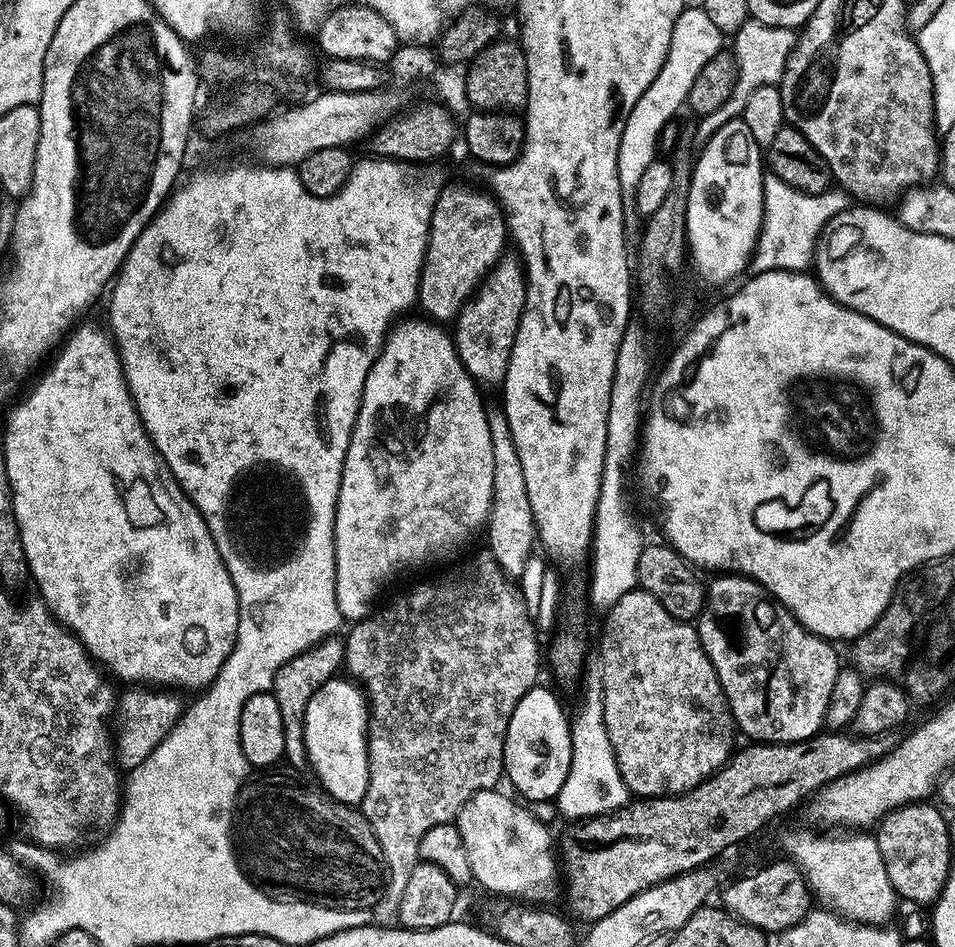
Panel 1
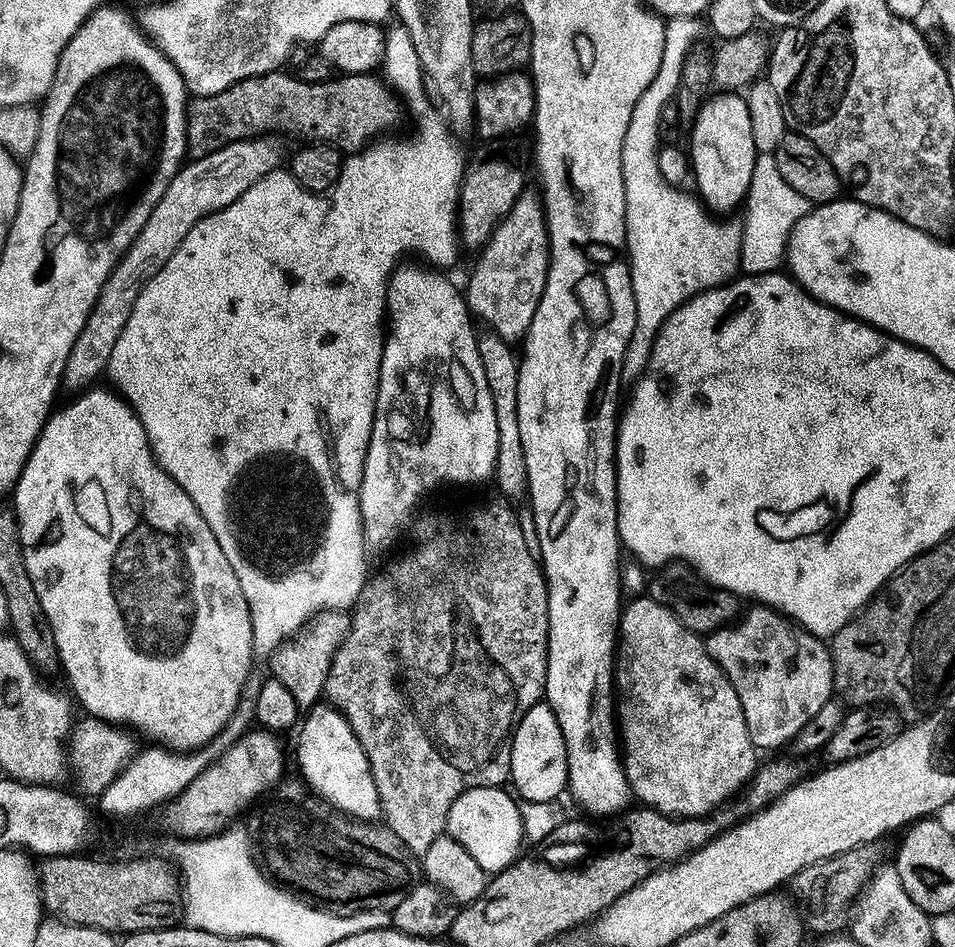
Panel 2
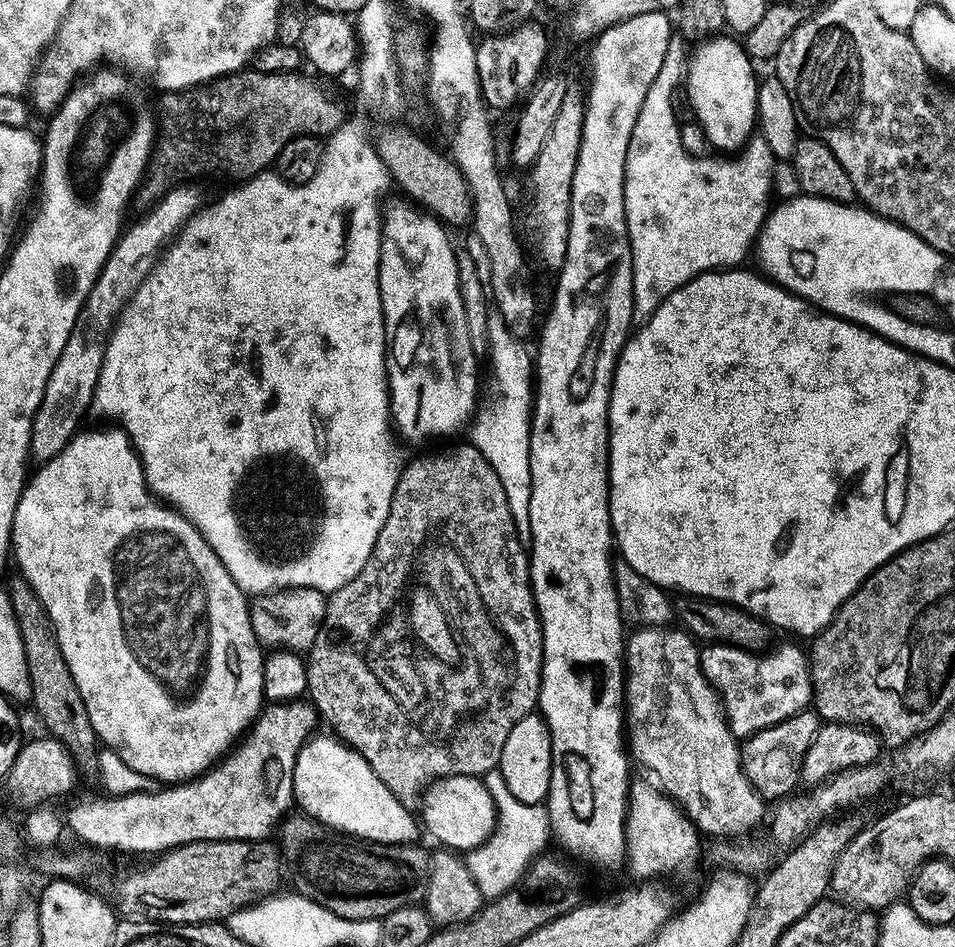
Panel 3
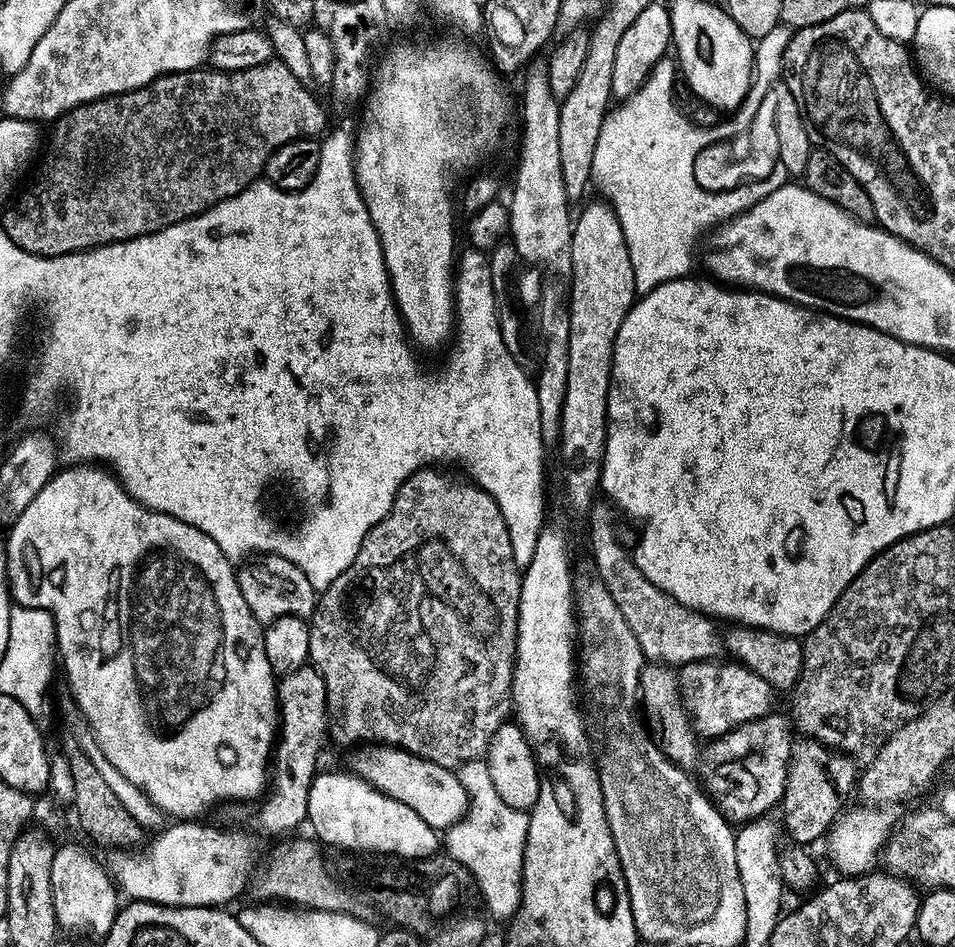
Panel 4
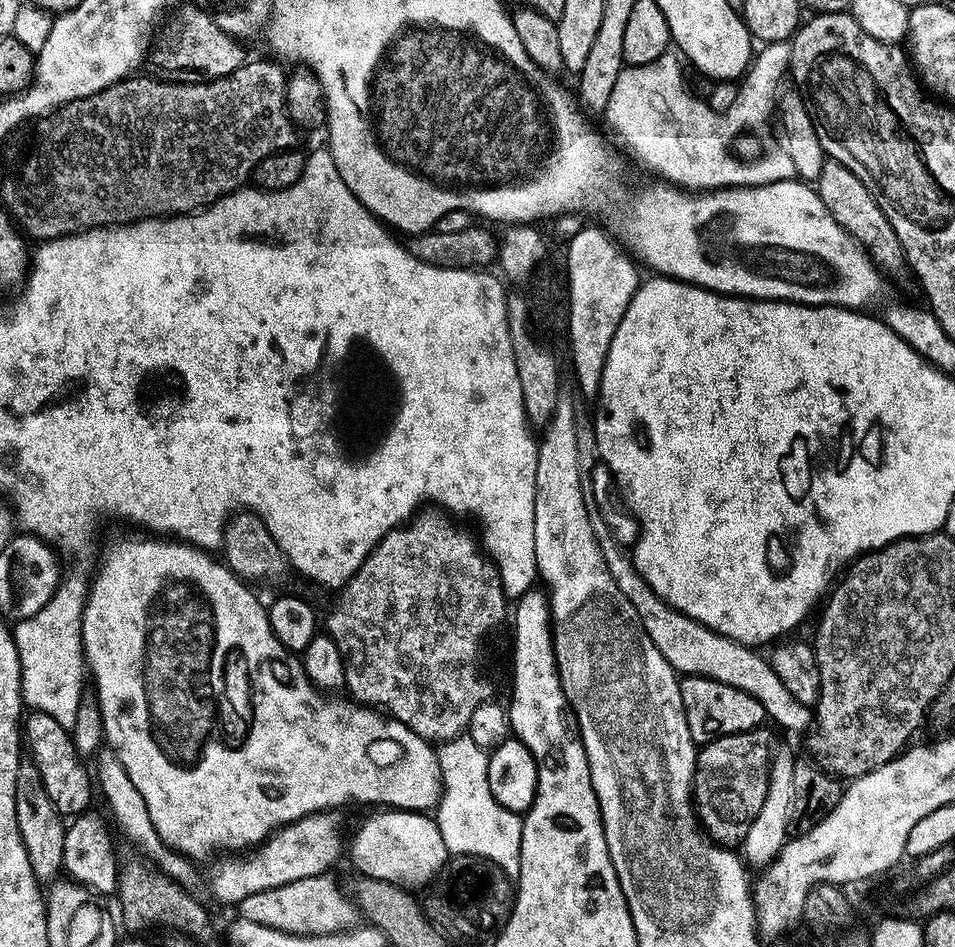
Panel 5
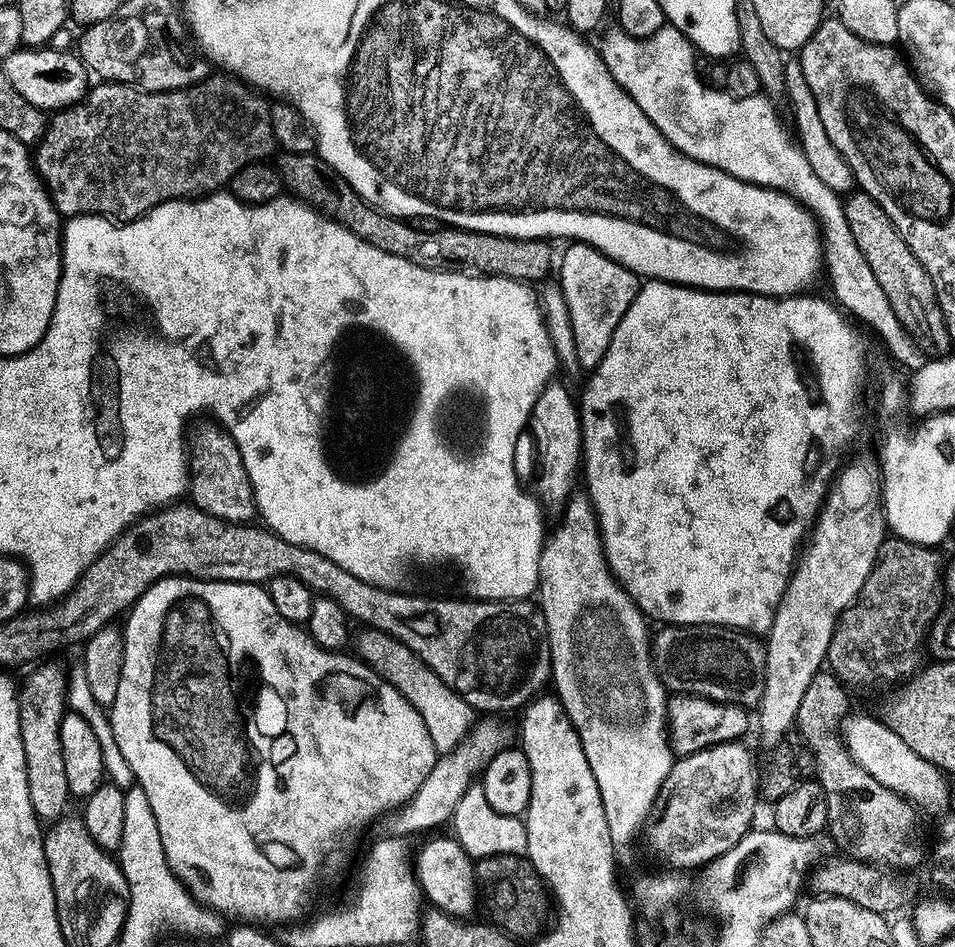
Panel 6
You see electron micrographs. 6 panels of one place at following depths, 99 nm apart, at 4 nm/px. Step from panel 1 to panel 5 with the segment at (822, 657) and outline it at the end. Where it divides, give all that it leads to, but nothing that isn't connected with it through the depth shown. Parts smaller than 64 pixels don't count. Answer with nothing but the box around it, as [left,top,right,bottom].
[680,675,766,746]

